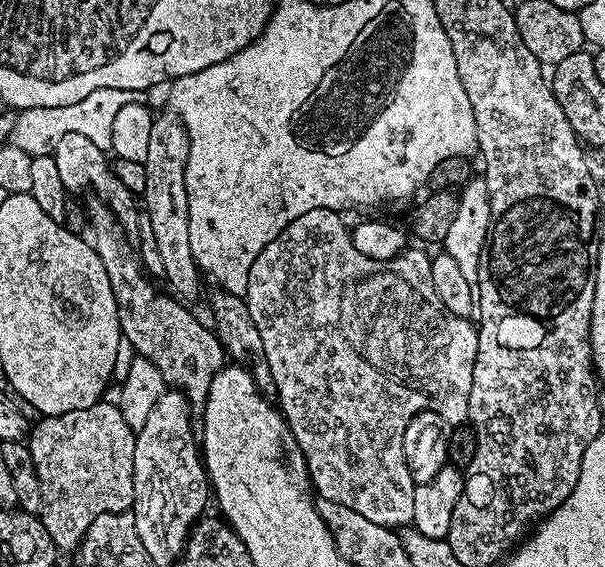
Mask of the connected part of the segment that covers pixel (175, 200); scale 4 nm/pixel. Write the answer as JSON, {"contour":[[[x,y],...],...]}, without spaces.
{"contour":[[[164,111],[161,117],[160,114],[153,116],[150,147],[143,162],[146,187],[142,194],[142,209],[150,219],[150,228],[154,230],[154,239],[158,242],[163,280],[169,285],[167,288],[177,298],[192,303],[200,293],[202,274],[190,251],[190,203],[186,195],[186,159],[189,155],[188,133],[179,117],[171,111]]]}

